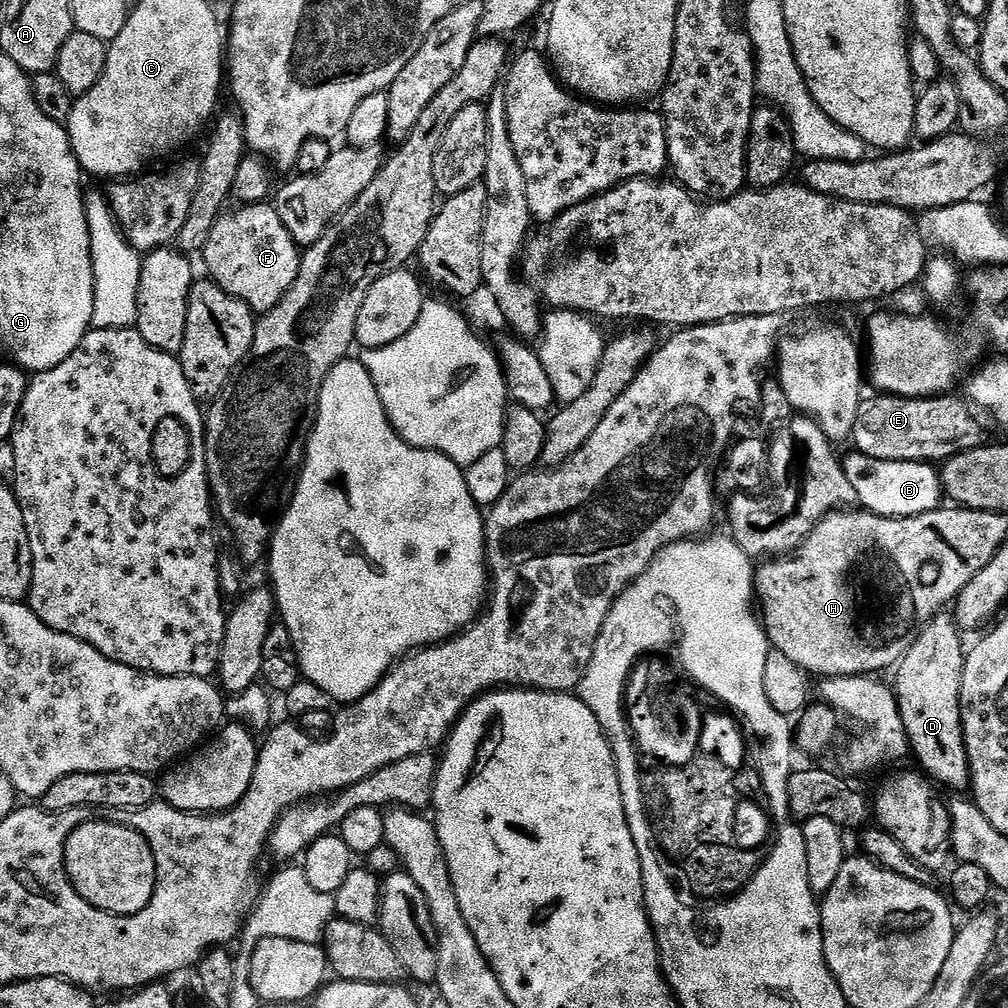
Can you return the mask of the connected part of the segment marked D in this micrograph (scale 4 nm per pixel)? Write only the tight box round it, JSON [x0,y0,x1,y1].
[894,615,973,794]

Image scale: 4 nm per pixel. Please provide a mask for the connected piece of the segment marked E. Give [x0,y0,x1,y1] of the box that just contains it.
[851,394,985,462]

